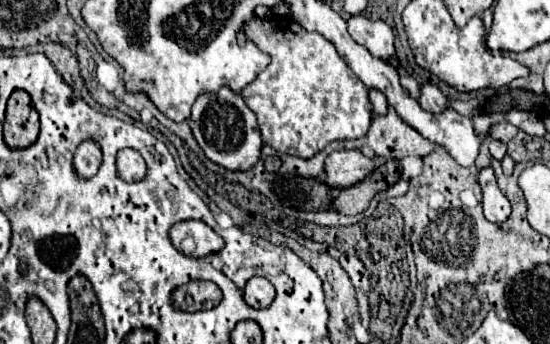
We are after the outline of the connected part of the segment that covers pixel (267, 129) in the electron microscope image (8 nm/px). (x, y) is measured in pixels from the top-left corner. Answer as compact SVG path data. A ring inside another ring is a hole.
M253 18L249 24L245 24L243 32L239 34L239 42L245 42L245 40L255 42L259 50L271 56L269 66L241 94L245 104L257 114L259 130L265 144L275 148L279 154L313 158L319 150L323 150L333 140L361 138L367 134L371 124L371 104L367 98L369 88L343 62L343 58L337 54L335 46L331 46L329 40L325 40L317 32L303 30L291 18L289 20Z

